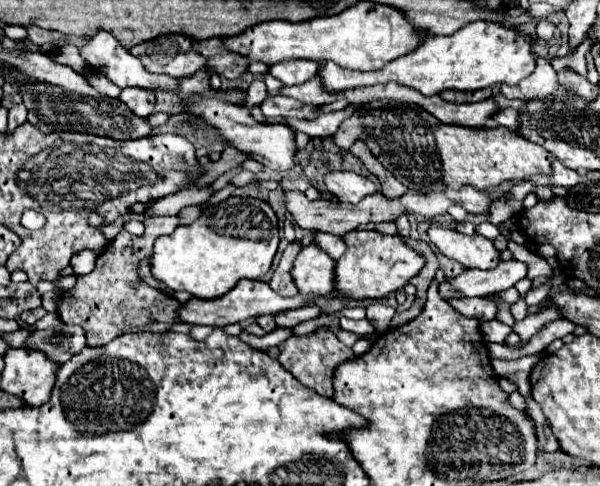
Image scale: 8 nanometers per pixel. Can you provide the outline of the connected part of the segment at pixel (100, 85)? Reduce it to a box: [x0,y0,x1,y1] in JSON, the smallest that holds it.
[85,74,121,98]

